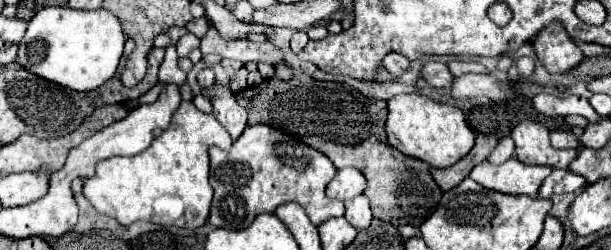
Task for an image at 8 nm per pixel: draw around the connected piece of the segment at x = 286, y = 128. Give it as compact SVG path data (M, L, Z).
M296 73L290 81L266 79L258 87L234 93L234 97L248 111L248 125L270 125L322 151L336 169L356 167L362 171L368 179L364 195L370 199L376 219L402 219L418 227L438 207L442 191L434 183L430 167L420 159L402 155L386 141L386 101L368 99L346 83L316 81L306 73Z

